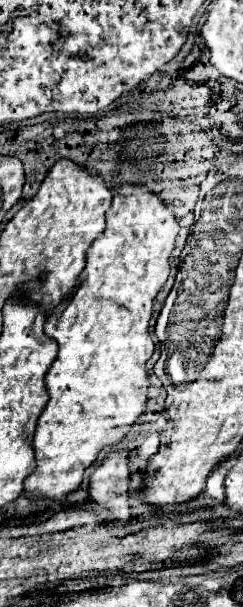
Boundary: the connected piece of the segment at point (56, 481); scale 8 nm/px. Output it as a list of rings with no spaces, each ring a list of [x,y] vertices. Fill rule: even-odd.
[[[119,184],[115,188],[111,188],[111,194],[113,194],[113,202],[111,202],[111,208],[107,210],[105,218],[107,218],[107,226],[103,230],[103,234],[89,246],[87,250],[87,264],[75,284],[75,290],[63,298],[49,314],[47,322],[45,322],[45,334],[49,338],[55,338],[57,344],[59,344],[59,354],[55,358],[55,362],[51,364],[47,376],[45,376],[45,386],[47,386],[47,392],[49,392],[49,402],[43,410],[43,414],[39,416],[37,420],[37,432],[35,432],[35,438],[33,438],[33,450],[35,450],[35,460],[37,460],[37,468],[33,474],[27,476],[25,480],[25,492],[29,492],[31,496],[47,496],[47,498],[55,498],[55,500],[63,500],[69,492],[77,490],[81,480],[83,480],[83,472],[89,464],[93,464],[97,460],[97,454],[105,448],[105,446],[111,446],[111,444],[117,444],[127,432],[129,432],[129,426],[137,422],[137,416],[143,414],[147,408],[145,408],[145,400],[147,400],[147,392],[141,392],[141,388],[147,386],[147,360],[151,358],[153,354],[153,338],[149,336],[149,318],[151,318],[151,308],[153,308],[153,300],[157,296],[157,292],[163,288],[163,284],[167,282],[169,278],[169,270],[171,270],[171,264],[169,264],[169,256],[171,256],[171,250],[173,250],[173,244],[175,244],[175,236],[179,234],[179,220],[175,218],[173,210],[155,194],[151,192],[147,186],[143,184]]]

